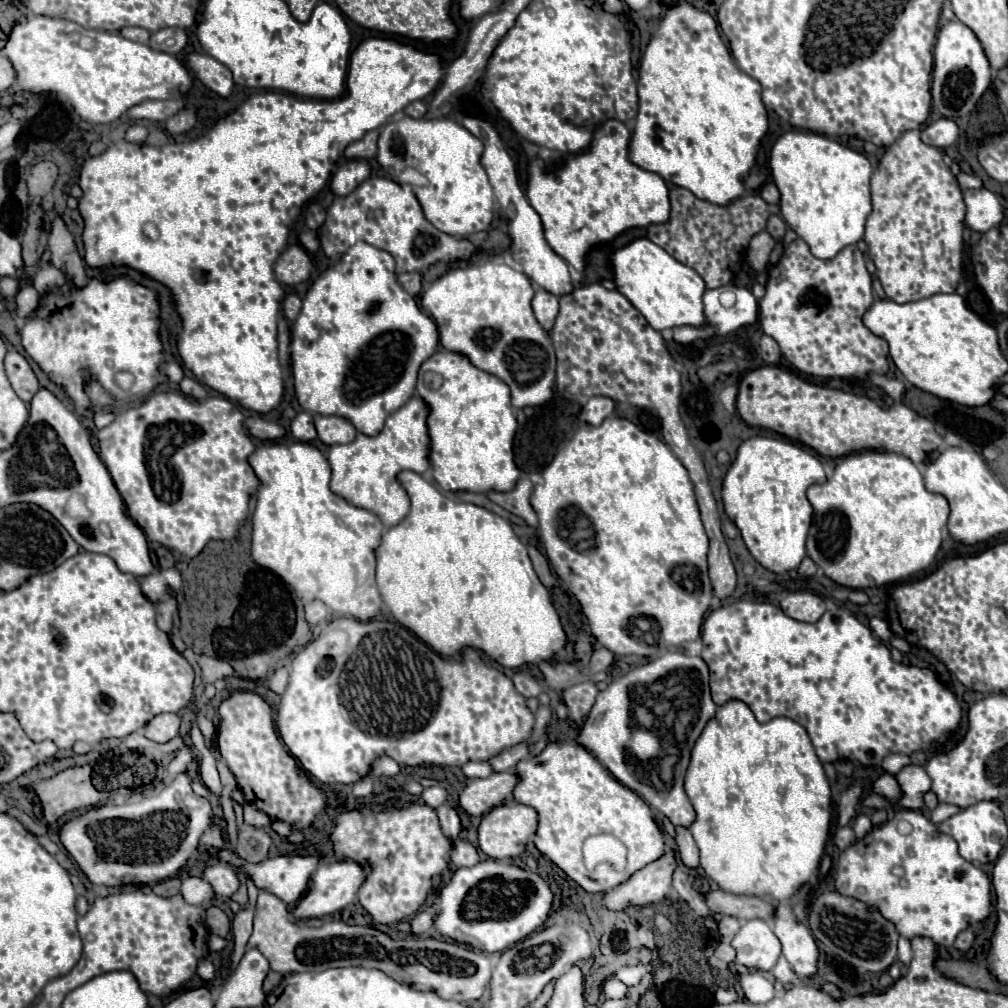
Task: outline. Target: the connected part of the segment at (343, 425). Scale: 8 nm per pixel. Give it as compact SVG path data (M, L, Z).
M314 414L314 426L318 430L318 438L332 446L332 444L348 444L356 436L356 428L348 418L342 416L322 416Z

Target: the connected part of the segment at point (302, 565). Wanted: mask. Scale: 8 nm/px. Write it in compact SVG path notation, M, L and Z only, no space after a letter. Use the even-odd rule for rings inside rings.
M272 442L260 444L250 456L256 476L262 480L258 490L258 504L252 514L252 558L276 572L292 593L304 602L320 598L328 608L340 616L354 620L374 620L380 616L382 600L374 580L374 548L380 544L382 520L364 508L358 508L330 490L332 470L322 452L306 442Z

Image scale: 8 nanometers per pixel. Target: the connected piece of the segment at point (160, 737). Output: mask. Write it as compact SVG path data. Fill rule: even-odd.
M160 714L160 716L156 716L154 720L148 722L144 736L146 736L148 740L152 740L152 742L166 744L166 742L170 742L174 736L178 736L180 722L182 722L182 718L180 718L178 714Z

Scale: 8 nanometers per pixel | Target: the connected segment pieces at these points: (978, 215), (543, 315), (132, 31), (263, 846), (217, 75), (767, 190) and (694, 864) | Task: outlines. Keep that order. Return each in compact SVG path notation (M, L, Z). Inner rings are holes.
M986 188L982 190L964 190L966 202L966 224L976 232L986 232L1000 224L1004 218L1002 204L998 196Z
M536 290L534 298L532 298L532 308L534 308L534 316L540 322L540 326L546 332L550 332L556 316L558 316L558 298L546 290Z
M122 28L120 34L122 34L124 38L128 38L128 40L142 42L142 44L146 44L148 38L150 38L150 32L148 32L146 28Z
M242 826L238 834L236 852L248 862L260 862L268 858L268 850L272 846L272 838L264 828Z
M190 54L188 66L198 76L198 80L204 86L208 86L212 92L216 92L218 96L228 98L232 94L232 88L234 88L232 72L228 72L228 68L224 64L220 64L218 60L214 60L212 56Z
M766 182L766 184L762 186L762 190L760 190L760 196L762 196L768 204L778 204L778 202L780 202L780 192L778 192L778 188L776 188L774 182Z
M676 828L676 844L678 844L678 856L682 864L696 870L700 866L700 850L696 848L688 828Z

